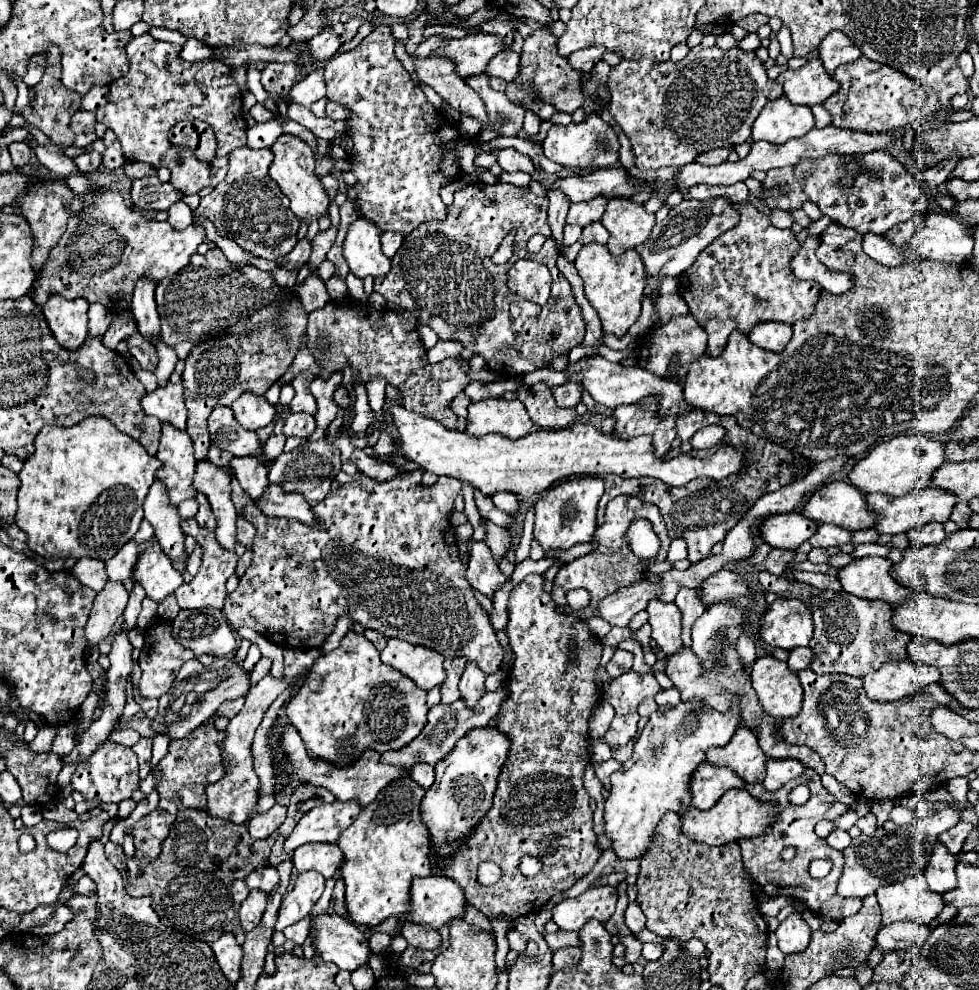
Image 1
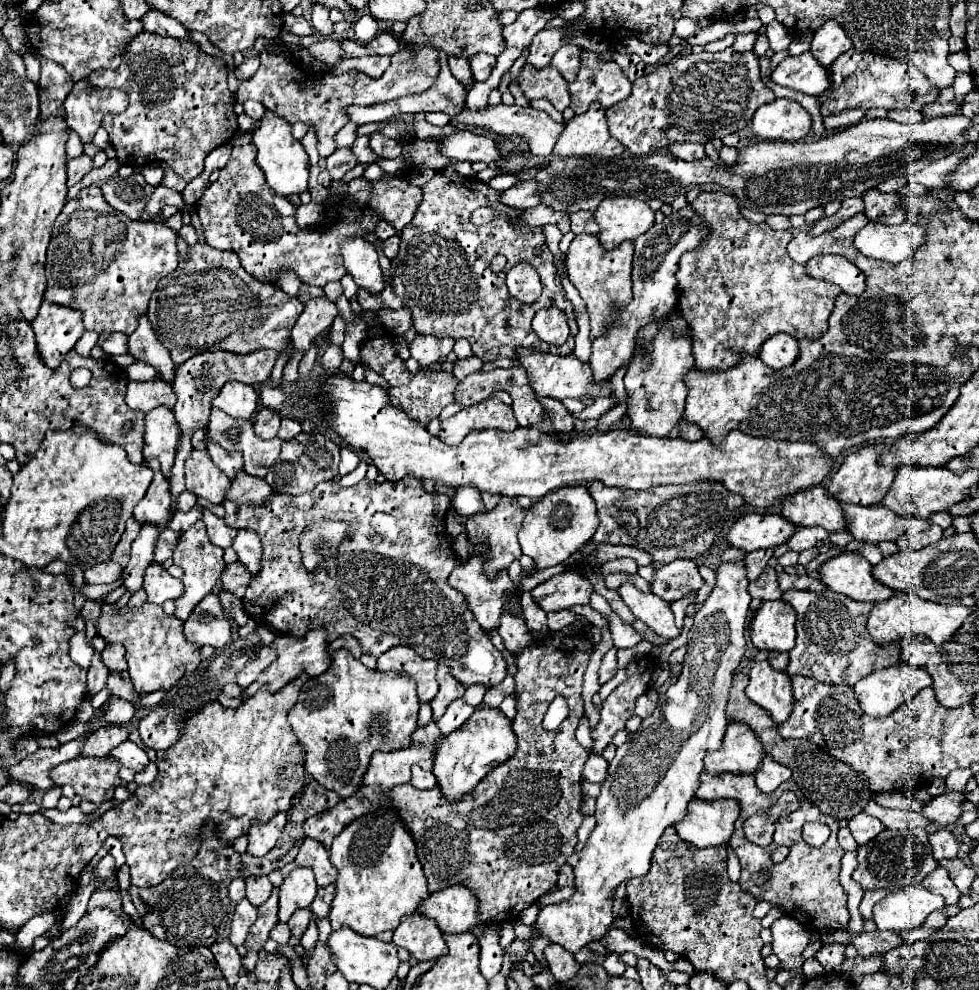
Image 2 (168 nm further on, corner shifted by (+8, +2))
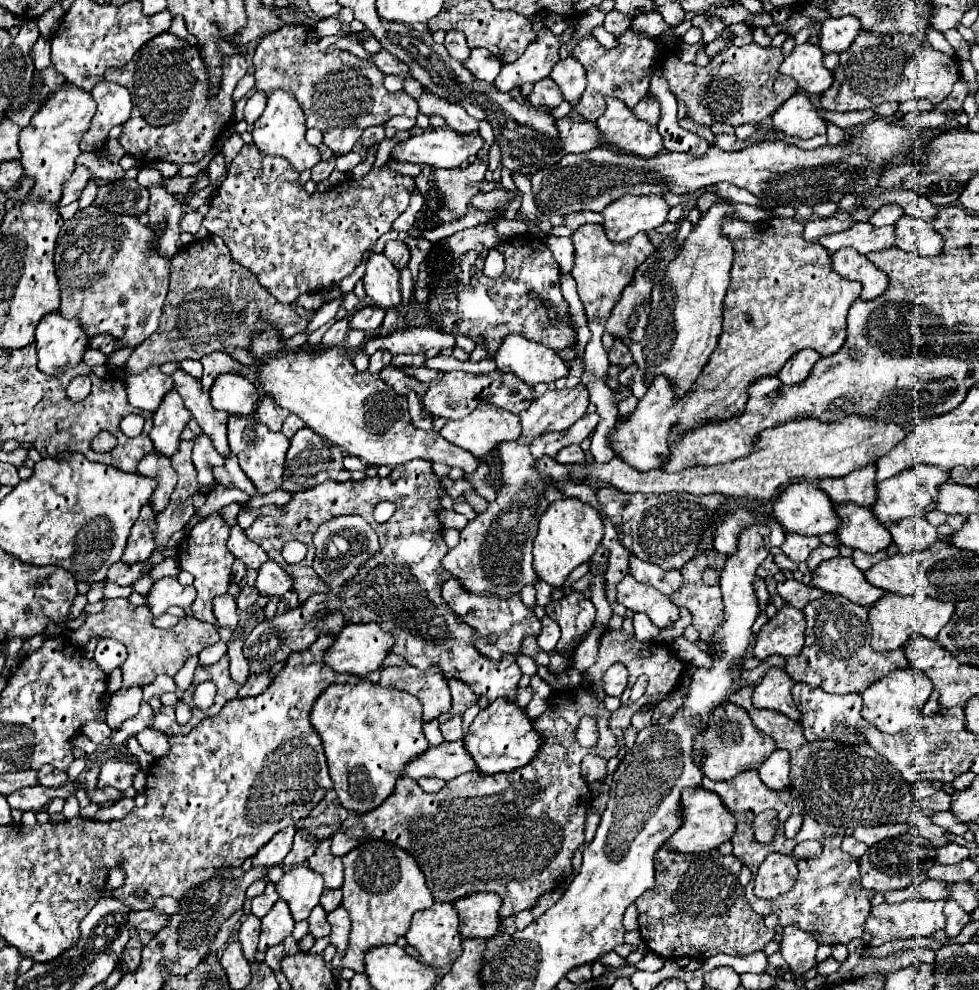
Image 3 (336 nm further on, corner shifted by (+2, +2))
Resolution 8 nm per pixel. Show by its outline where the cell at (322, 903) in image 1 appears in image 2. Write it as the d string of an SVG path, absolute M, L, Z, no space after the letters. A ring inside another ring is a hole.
M311 921L311 927L301 937L301 945L305 949L305 957L303 959L309 959L311 957L311 951L315 949L315 943L317 943L317 927L315 927L315 921Z

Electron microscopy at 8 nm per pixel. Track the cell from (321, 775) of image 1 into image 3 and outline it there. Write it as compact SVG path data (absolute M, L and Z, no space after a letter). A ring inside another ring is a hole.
M443 741L437 747L429 747L423 755L417 755L409 763L405 763L403 777L419 781L421 777L439 777L449 781L461 773L473 771L473 759L459 741Z

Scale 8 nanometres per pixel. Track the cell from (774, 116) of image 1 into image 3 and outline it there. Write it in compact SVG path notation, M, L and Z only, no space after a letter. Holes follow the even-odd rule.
M795 93L773 115L773 129L789 137L811 139L825 133L825 121L813 109L813 103L805 93Z

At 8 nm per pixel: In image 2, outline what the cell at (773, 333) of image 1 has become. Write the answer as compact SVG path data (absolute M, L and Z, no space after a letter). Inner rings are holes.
M785 333L773 335L771 339L763 343L759 357L767 367L779 371L795 363L795 357L799 357L799 343L791 335L785 335Z

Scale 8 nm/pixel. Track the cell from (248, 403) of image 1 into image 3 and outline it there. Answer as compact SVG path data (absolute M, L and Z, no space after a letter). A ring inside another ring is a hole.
M225 373L217 379L217 383L213 383L211 401L217 411L249 415L249 413L253 413L253 409L259 401L259 391L257 391L255 383L251 383L247 377L241 377L235 373Z

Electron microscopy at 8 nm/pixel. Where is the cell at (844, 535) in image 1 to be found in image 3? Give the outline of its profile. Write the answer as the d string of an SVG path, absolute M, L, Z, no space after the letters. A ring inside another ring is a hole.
M787 533L785 543L781 545L781 551L795 563L801 563L807 559L807 555L821 545L819 537L809 537L809 535L797 535L797 533Z

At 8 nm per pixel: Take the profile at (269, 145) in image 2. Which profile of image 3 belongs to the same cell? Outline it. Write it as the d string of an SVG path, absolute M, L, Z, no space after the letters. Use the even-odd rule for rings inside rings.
M275 91L267 99L267 107L265 107L263 115L253 123L253 143L257 145L257 149L263 155L283 157L289 161L289 165L297 173L303 173L305 169L313 169L321 161L317 147L313 147L305 141L305 131L307 131L305 115L303 115L299 103L287 91Z

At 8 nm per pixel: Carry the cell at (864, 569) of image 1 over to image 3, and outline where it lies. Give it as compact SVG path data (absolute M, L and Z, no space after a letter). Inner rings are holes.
M835 557L831 561L821 563L813 571L811 585L827 593L843 595L849 601L865 607L871 607L885 595L883 589L877 589L867 583L863 571L853 565L851 557Z

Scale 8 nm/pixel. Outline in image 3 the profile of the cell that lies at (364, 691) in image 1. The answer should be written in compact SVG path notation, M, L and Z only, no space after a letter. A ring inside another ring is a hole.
M359 677L355 685L329 685L315 699L309 719L323 741L333 789L341 805L351 811L379 807L393 791L403 765L429 747L421 729L419 699L407 691L371 683L367 677Z

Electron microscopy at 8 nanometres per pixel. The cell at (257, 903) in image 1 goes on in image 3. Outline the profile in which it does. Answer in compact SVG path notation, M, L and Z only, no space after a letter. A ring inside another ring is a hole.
M249 913L247 919L239 927L239 943L243 945L243 955L245 955L245 959L249 963L253 963L253 955L257 951L259 927L261 927L261 923L259 923L259 919L253 913Z

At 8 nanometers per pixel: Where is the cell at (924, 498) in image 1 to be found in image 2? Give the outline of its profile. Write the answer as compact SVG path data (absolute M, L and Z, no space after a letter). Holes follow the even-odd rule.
M841 503L841 507L845 513L849 533L857 541L869 541L873 545L881 541L897 541L909 527L923 531L929 525L929 521L923 519L899 517L881 505L861 507L861 505Z

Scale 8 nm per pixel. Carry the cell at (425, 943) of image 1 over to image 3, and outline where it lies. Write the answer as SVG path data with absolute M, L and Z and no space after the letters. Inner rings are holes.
M433 903L435 909L423 909L413 915L411 927L405 935L407 943L421 955L421 959L433 969L447 969L461 955L461 935L457 923L457 911L451 903Z

